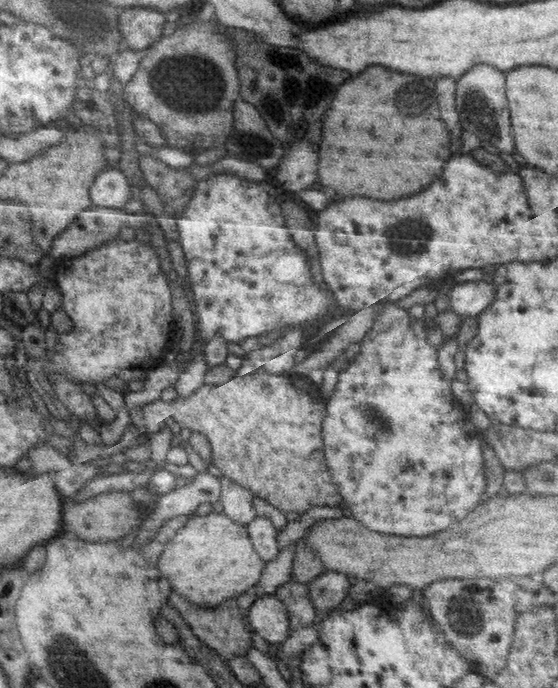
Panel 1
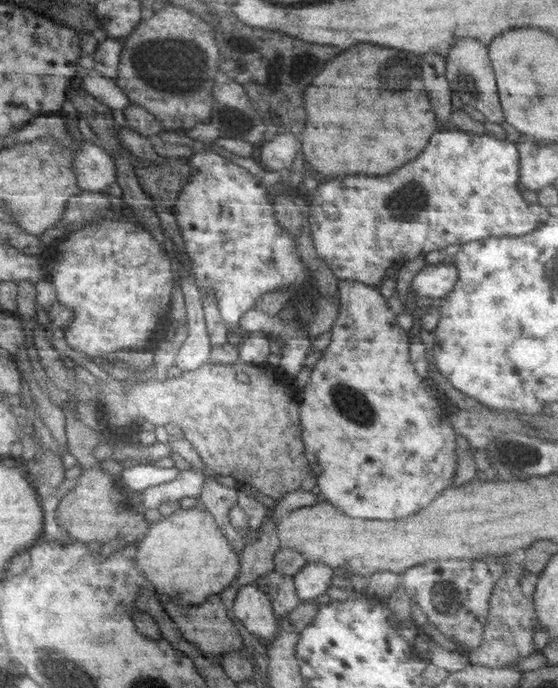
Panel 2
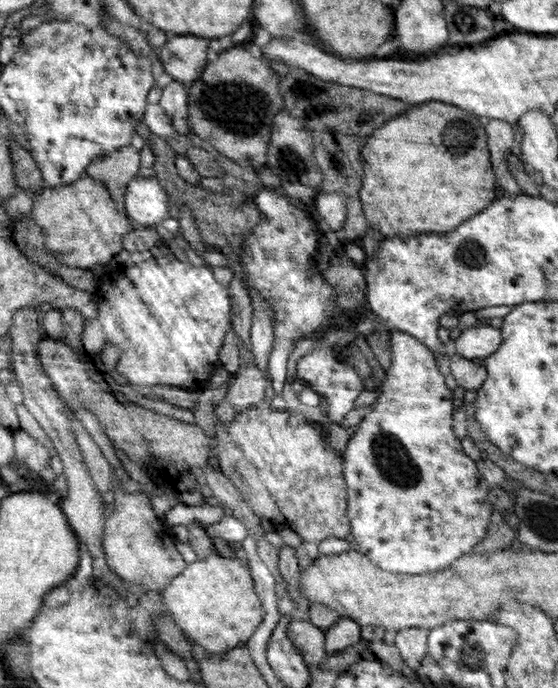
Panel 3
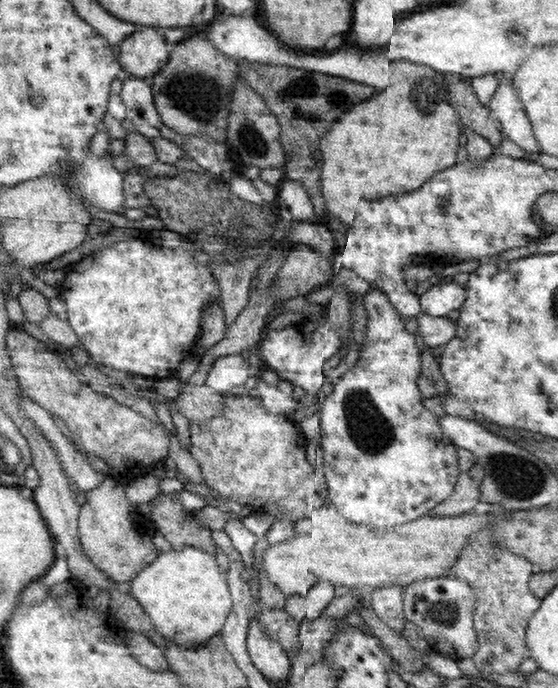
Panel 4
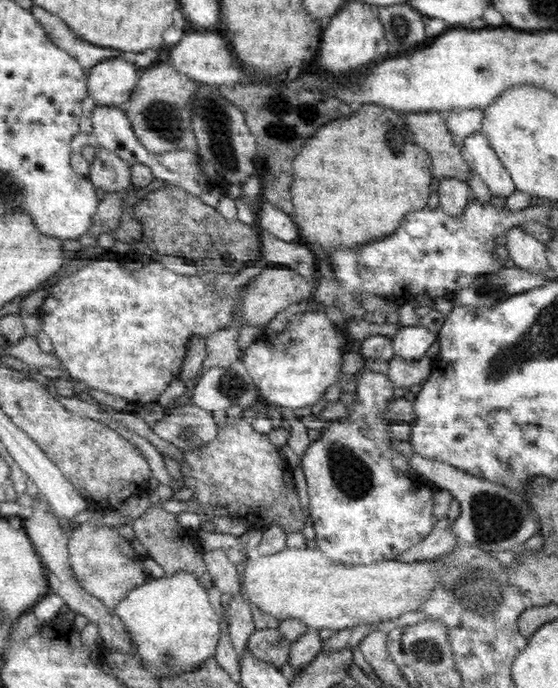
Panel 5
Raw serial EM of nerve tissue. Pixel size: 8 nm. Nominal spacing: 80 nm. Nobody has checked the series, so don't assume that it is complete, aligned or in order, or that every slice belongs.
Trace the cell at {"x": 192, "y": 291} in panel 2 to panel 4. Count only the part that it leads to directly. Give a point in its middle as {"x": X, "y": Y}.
{"x": 231, "y": 371}

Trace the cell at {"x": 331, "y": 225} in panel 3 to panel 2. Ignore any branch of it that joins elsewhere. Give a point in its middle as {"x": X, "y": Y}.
{"x": 280, "y": 153}

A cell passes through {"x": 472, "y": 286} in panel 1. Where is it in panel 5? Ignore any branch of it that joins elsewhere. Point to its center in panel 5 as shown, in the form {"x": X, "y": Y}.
{"x": 412, "y": 342}

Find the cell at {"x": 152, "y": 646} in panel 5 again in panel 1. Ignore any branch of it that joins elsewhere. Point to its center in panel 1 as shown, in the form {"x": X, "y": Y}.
{"x": 211, "y": 559}

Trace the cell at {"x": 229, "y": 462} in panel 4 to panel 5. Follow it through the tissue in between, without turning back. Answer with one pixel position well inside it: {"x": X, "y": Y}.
{"x": 243, "y": 472}

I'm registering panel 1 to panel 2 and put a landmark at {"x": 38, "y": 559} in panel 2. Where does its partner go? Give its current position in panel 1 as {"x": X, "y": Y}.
{"x": 57, "y": 561}

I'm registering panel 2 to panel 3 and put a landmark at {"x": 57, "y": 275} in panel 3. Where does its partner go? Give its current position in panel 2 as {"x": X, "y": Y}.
{"x": 3, "y": 246}

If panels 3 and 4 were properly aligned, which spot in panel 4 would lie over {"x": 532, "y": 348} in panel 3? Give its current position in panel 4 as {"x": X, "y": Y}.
{"x": 502, "y": 301}

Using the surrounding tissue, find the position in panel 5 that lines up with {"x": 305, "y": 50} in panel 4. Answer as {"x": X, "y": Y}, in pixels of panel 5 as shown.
{"x": 276, "y": 67}

